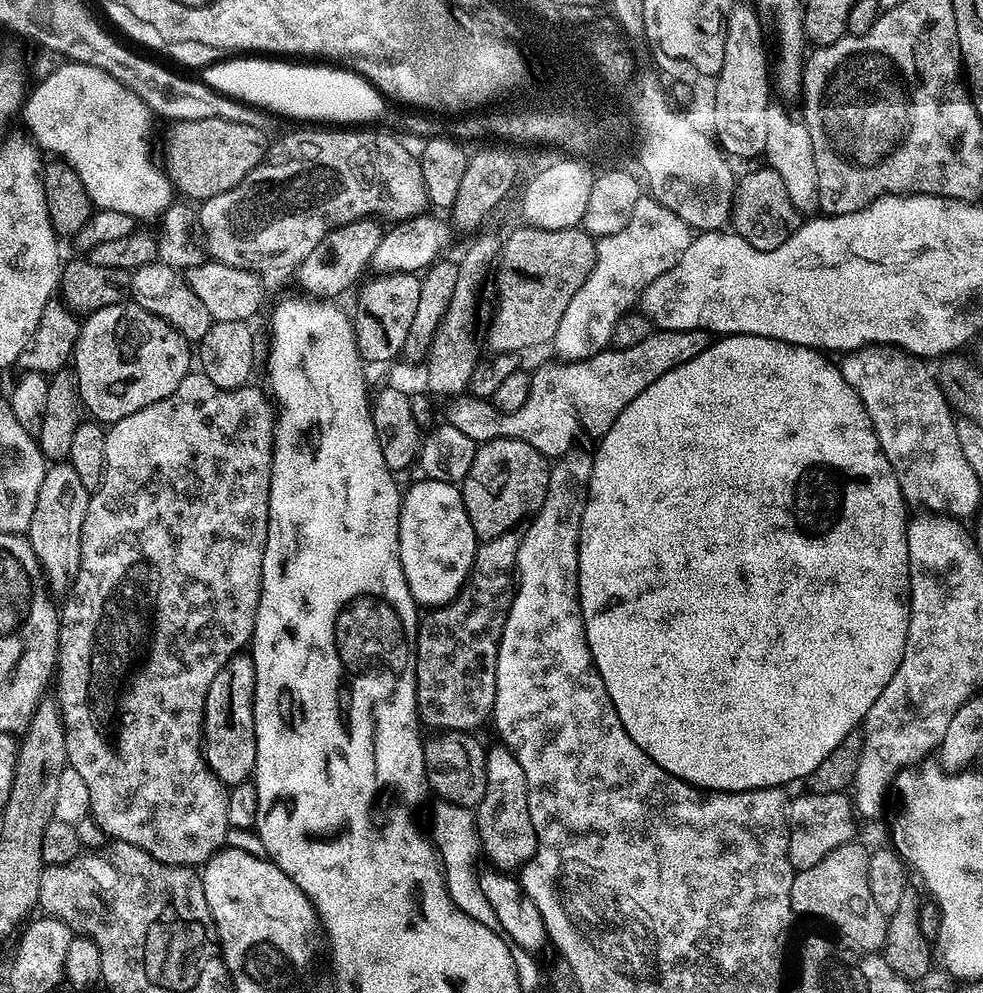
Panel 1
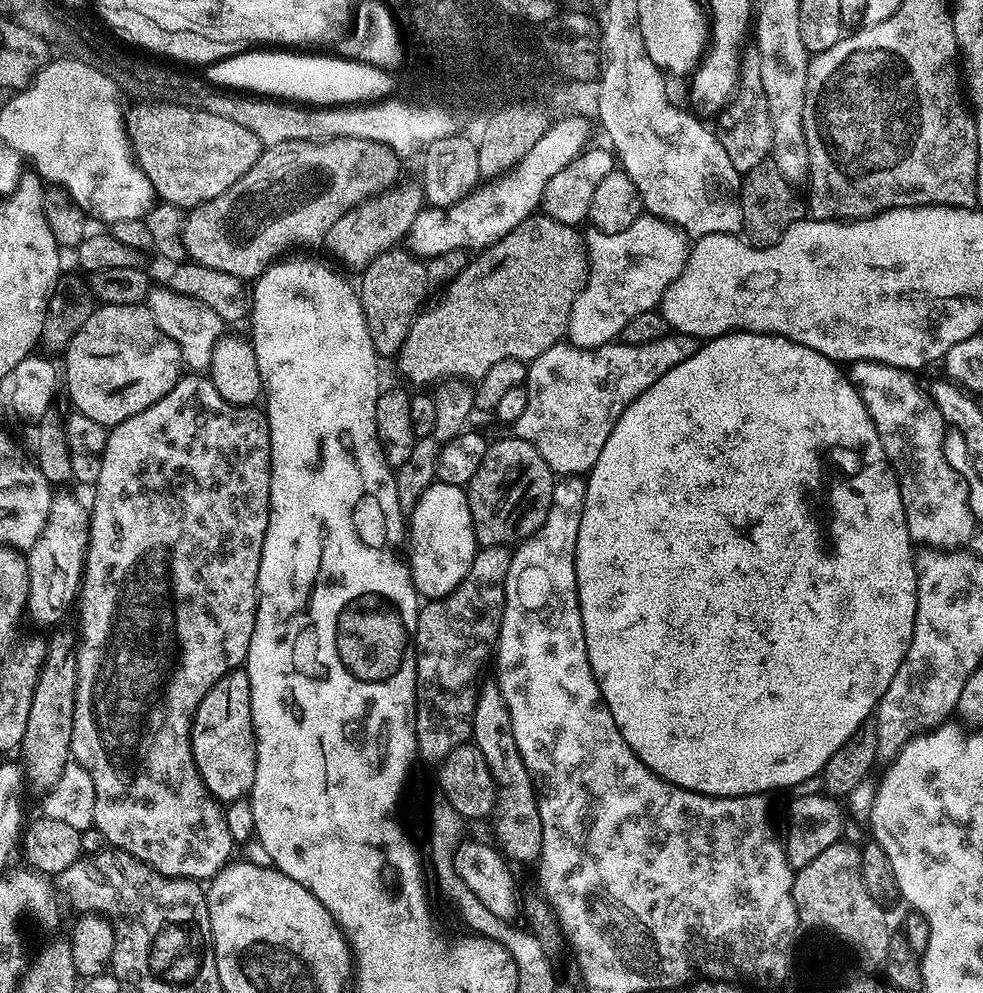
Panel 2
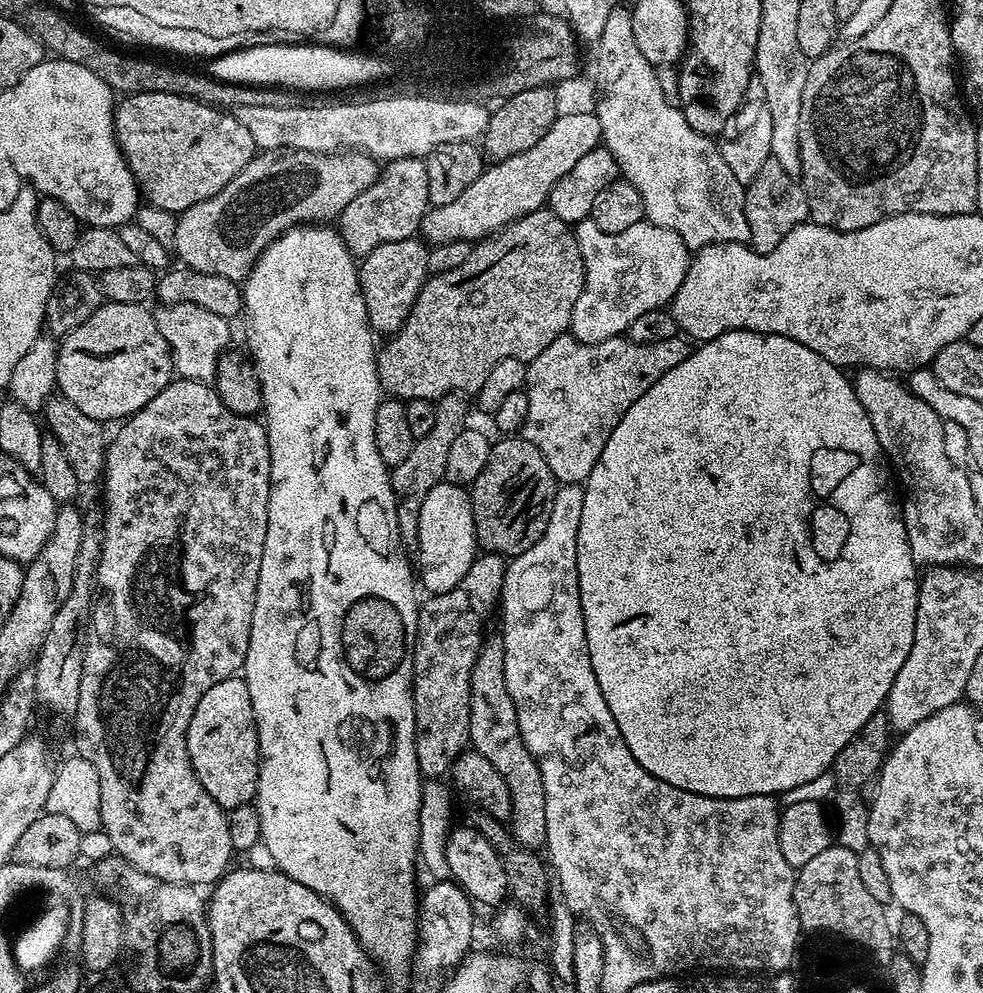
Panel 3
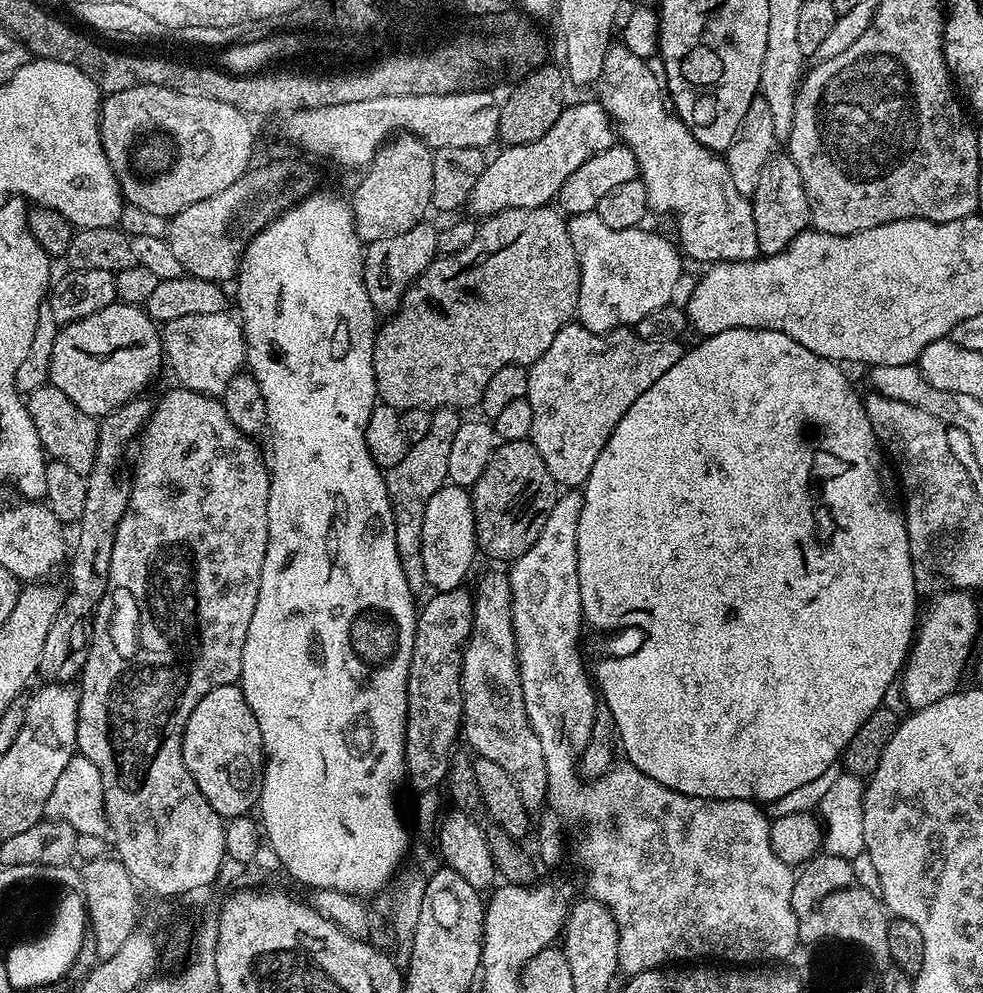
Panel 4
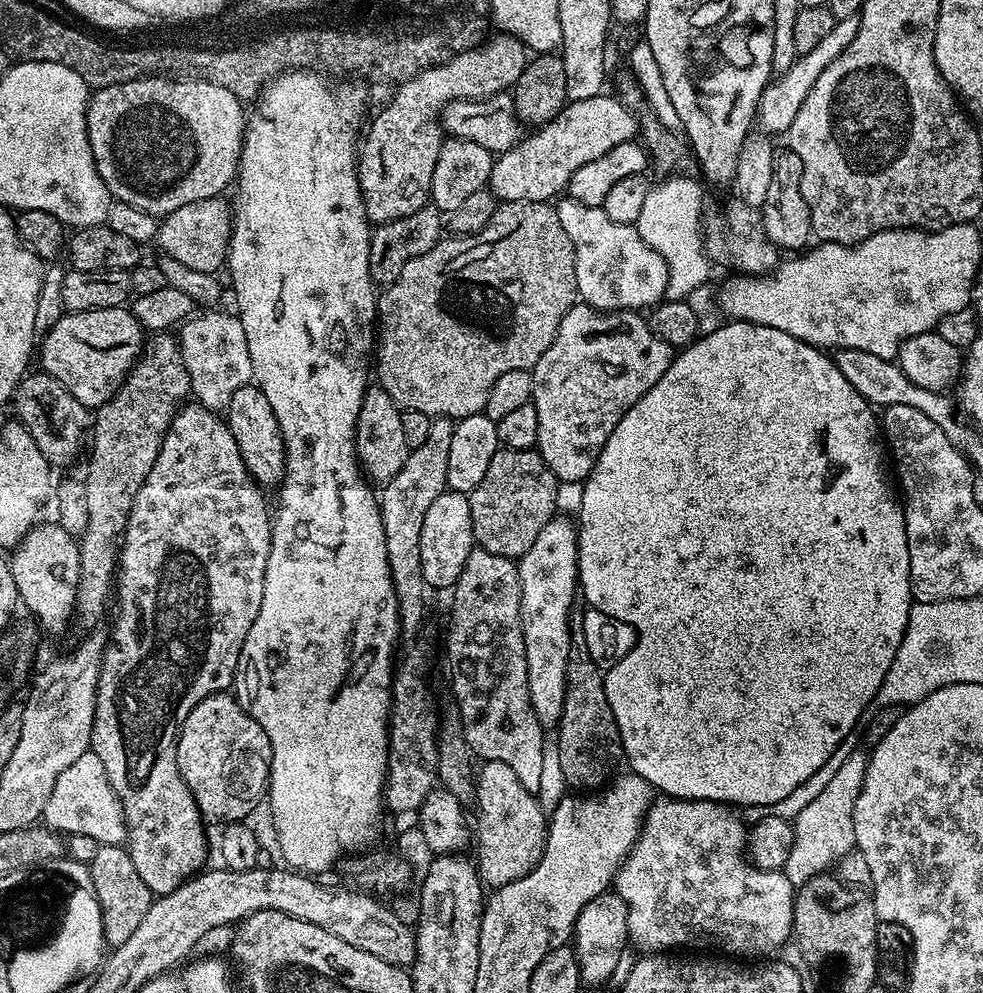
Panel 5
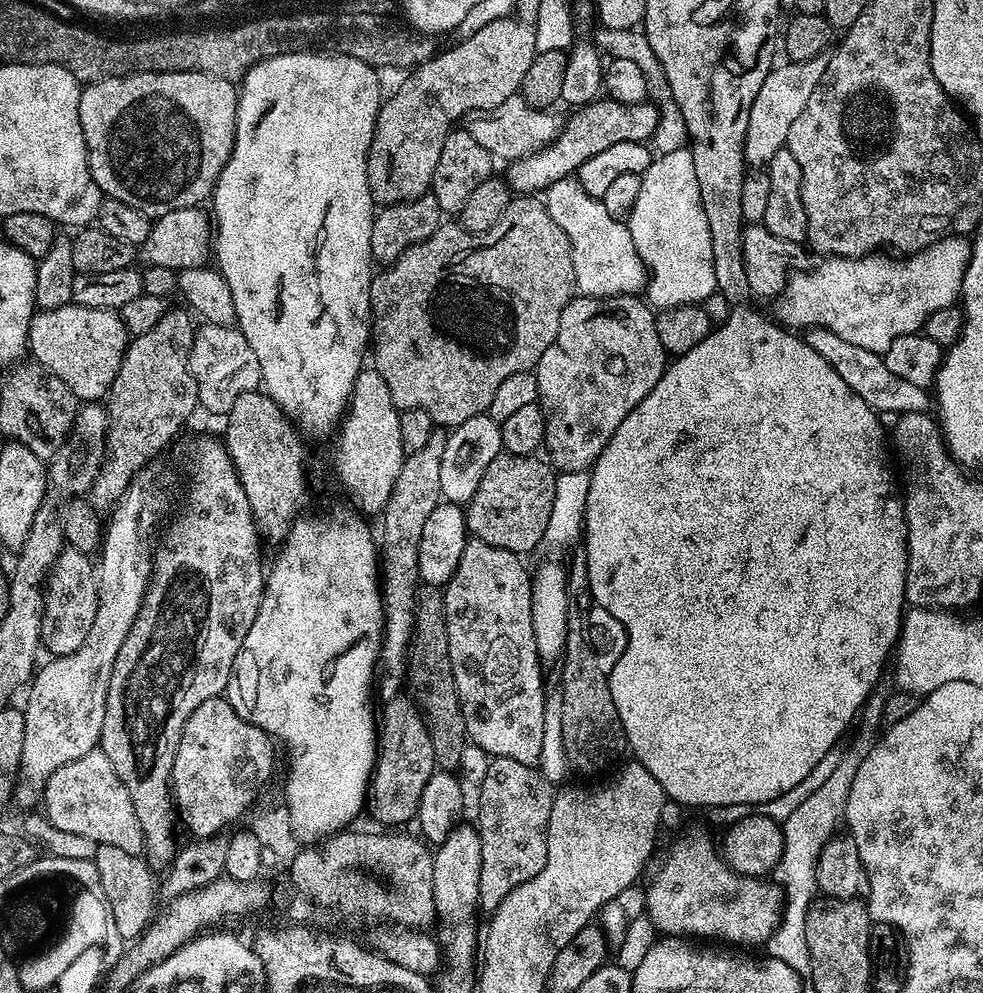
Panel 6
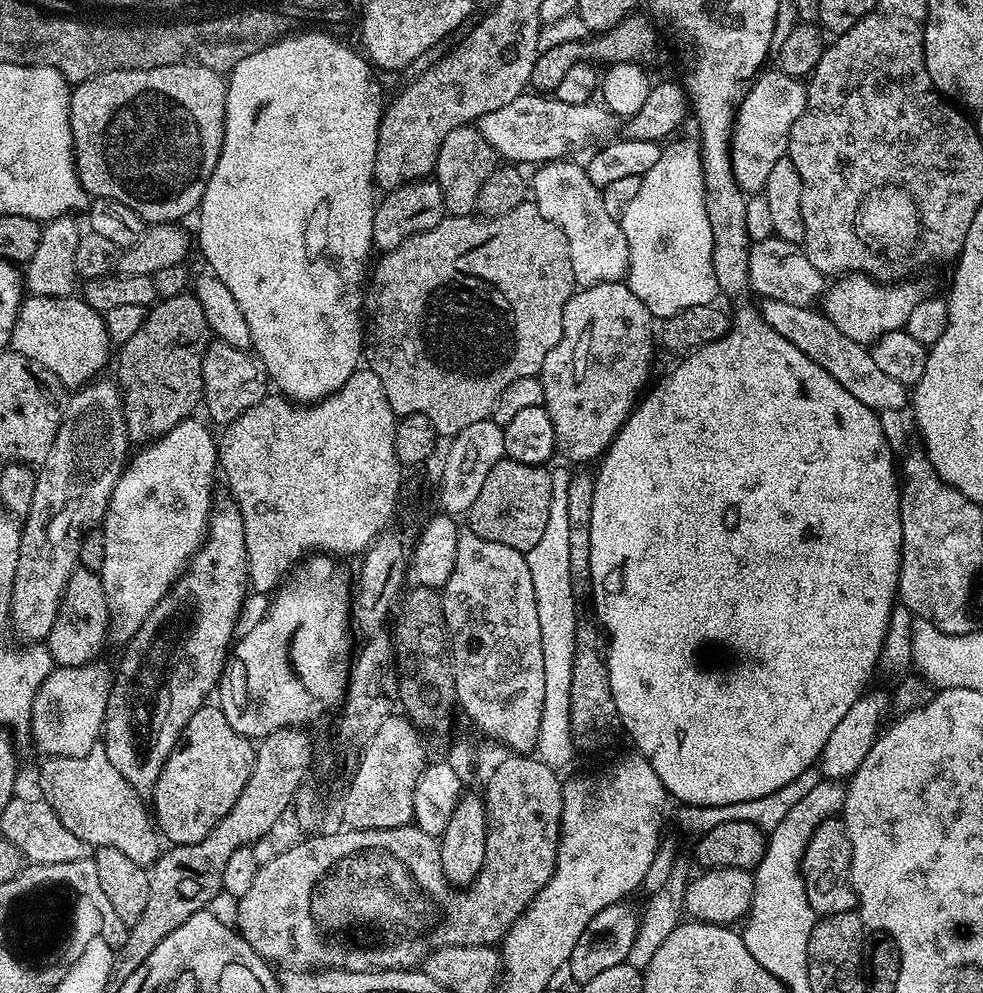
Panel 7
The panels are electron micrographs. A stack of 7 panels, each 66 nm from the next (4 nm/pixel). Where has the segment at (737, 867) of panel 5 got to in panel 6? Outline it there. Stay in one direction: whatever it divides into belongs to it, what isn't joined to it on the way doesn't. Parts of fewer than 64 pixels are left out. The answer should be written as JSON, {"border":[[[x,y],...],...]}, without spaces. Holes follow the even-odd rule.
{"border":[[[688,832],[677,835],[676,841],[668,848],[668,853],[664,856],[664,861],[660,864],[660,869],[652,876],[652,881],[646,884],[647,892],[645,894],[646,915],[651,920],[653,927],[657,933],[664,936],[679,936],[681,938],[692,938],[688,936],[705,936],[708,940],[725,940],[728,944],[760,944],[767,945],[769,938],[774,934],[774,930],[780,925],[780,917],[784,911],[784,898],[775,883],[769,882],[764,878],[755,876],[740,876],[737,872],[733,872],[724,861],[723,856],[718,851],[717,841],[711,840],[704,832]]]}

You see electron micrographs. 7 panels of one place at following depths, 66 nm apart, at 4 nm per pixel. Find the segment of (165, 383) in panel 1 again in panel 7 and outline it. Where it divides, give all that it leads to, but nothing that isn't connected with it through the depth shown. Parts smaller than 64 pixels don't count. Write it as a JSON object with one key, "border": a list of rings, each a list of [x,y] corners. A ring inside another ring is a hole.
{"border":[[[73,294],[58,298],[29,295],[21,304],[20,312],[16,315],[10,348],[11,351],[20,352],[26,358],[46,366],[46,370],[50,370],[57,376],[61,384],[75,390],[97,379],[103,373],[100,371],[108,364],[110,341],[108,339],[108,327],[103,315],[95,312],[79,295]]]}

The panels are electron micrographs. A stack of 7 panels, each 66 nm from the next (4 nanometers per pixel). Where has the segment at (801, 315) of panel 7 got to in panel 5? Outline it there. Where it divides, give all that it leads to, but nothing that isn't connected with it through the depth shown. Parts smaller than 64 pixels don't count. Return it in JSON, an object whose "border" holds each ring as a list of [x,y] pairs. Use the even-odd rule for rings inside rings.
{"border":[[[849,348],[837,349],[834,354],[836,365],[845,375],[846,380],[873,407],[889,408],[892,405],[911,406],[916,410],[926,414],[928,418],[933,419],[937,424],[944,427],[951,427],[956,411],[955,401],[948,397],[947,393],[925,390],[916,386],[906,374],[902,373],[899,363],[892,360],[879,358],[878,355],[867,354],[862,350],[850,350]]]}

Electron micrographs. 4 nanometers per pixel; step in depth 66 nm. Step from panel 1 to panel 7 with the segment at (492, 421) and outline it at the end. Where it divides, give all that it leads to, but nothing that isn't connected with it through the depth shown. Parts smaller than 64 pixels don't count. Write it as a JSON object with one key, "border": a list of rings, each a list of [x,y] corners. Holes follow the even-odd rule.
{"border":[[[627,283],[589,284],[572,293],[572,297],[566,302],[566,310],[562,310],[562,338],[558,338],[558,346],[554,346],[554,350],[550,350],[550,354],[546,354],[546,362],[542,362],[542,370],[539,374],[544,395],[542,407],[550,414],[550,422],[554,422],[556,451],[561,457],[564,455],[566,459],[580,464],[576,466],[584,466],[587,460],[599,461],[608,451],[608,447],[612,445],[612,439],[620,433],[621,426],[628,420],[628,415],[636,407],[642,393],[649,387],[648,375],[652,372],[652,340],[654,344],[654,317],[648,312],[642,299],[631,292]]]}

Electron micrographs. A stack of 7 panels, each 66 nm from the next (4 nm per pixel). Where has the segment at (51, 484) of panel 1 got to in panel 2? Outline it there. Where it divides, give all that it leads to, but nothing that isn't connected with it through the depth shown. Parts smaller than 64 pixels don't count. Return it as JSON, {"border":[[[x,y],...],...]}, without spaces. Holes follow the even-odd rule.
{"border":[[[53,495],[50,514],[44,523],[42,534],[32,548],[27,549],[28,562],[28,607],[27,613],[34,616],[42,624],[56,626],[68,611],[73,611],[78,600],[80,582],[84,579],[84,557],[88,554],[88,518],[90,512],[72,496]]]}

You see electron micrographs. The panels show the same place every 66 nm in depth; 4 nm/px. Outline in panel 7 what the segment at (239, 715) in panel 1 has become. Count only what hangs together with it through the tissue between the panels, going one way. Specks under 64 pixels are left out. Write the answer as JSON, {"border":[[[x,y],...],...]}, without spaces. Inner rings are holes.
{"border":[[[206,702],[193,714],[170,758],[166,758],[166,766],[162,766],[162,774],[158,774],[155,790],[150,793],[154,823],[169,845],[198,843],[214,830],[220,819],[226,818],[254,770],[256,749],[257,745],[249,737],[238,734],[238,730],[230,726],[226,714],[215,703]]]}

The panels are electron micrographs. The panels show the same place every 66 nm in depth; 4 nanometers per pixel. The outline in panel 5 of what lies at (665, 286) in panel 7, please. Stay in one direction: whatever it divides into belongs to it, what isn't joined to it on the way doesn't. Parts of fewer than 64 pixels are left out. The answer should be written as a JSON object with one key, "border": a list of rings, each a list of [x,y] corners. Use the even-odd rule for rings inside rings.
{"border":[[[674,176],[672,178],[668,178],[656,185],[651,185],[648,189],[648,192],[646,194],[645,203],[642,206],[642,211],[639,214],[639,218],[637,218],[635,222],[635,226],[639,231],[639,236],[643,238],[643,241],[646,242],[647,245],[649,245],[652,249],[654,249],[660,257],[663,258],[663,260],[667,264],[667,272],[668,272],[668,284],[667,284],[667,290],[665,292],[665,295],[672,300],[683,300],[687,299],[688,297],[691,297],[691,293],[698,289],[708,278],[710,274],[710,270],[712,270],[712,264],[709,260],[707,253],[705,253],[704,247],[703,247],[703,241],[704,241],[704,228],[702,225],[702,219],[703,219],[704,213],[702,214],[702,192],[700,190],[699,184],[692,178],[688,178],[686,176]]]}

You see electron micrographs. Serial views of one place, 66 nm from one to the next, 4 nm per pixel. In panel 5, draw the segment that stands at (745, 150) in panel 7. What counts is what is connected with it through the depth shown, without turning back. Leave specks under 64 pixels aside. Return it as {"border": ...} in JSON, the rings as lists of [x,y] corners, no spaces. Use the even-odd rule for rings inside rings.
{"border":[[[859,15],[837,20],[834,30],[830,30],[830,34],[826,34],[826,38],[822,38],[822,42],[818,42],[818,46],[814,46],[814,50],[797,55],[790,70],[779,73],[766,86],[756,111],[759,127],[765,133],[787,133],[790,122],[794,122],[794,114],[798,114],[798,110],[802,110],[802,102],[806,102],[806,94],[810,94],[810,90],[814,90],[814,82],[818,82],[818,74],[822,74],[822,70],[826,70],[826,66],[830,66],[830,62],[834,62],[834,58],[838,58],[838,54],[842,54],[842,50],[846,50],[846,46],[850,46],[850,42],[854,42],[854,34],[858,34],[859,25]]]}

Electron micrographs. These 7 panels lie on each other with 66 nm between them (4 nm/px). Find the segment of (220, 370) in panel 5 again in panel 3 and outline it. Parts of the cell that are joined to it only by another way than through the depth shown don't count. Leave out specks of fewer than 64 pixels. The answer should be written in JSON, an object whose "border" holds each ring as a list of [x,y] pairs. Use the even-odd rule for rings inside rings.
{"border":[[[161,303],[159,307],[154,312],[156,325],[162,338],[166,338],[166,342],[172,347],[175,375],[186,380],[215,381],[218,362],[229,347],[229,321],[218,314],[210,314],[210,310],[202,310],[202,306],[197,304]]]}

